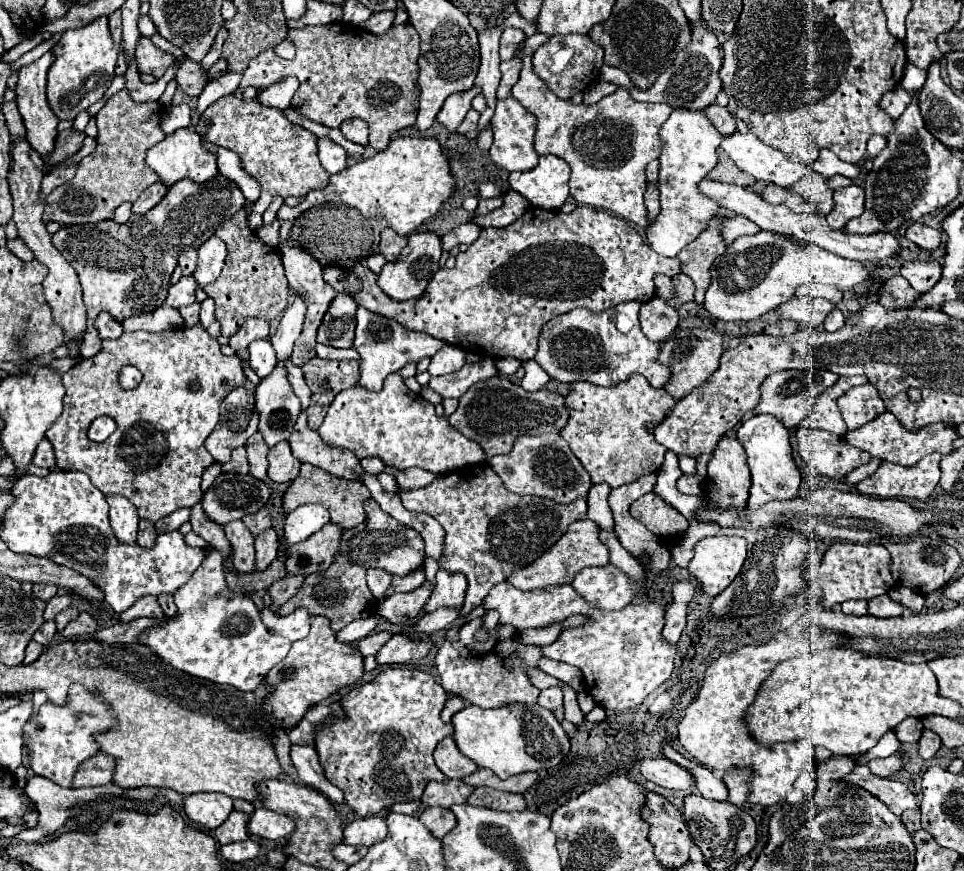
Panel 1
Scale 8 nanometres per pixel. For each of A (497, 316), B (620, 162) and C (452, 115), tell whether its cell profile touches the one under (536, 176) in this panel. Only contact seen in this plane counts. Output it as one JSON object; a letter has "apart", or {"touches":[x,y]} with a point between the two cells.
{"A":{"touches":[545,208]},"B":{"touches":[566,162]},"C":"apart"}

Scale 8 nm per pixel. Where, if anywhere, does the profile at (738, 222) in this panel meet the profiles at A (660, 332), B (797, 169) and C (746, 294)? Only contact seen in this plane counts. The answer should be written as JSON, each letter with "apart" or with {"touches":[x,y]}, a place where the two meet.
{"A":"apart","B":"apart","C":{"touches":[743,236]}}

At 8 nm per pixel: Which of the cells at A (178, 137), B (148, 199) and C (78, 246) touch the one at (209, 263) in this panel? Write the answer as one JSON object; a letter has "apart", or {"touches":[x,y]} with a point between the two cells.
{"A":"apart","B":"apart","C":{"touches":[205,240]}}

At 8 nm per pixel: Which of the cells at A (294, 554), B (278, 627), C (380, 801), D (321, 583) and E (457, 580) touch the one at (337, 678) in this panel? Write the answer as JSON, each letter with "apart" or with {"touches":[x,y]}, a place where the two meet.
{"A":"apart","B":{"touches":[308,631]},"C":{"touches":[350,686]},"D":{"touches":[326,618]},"E":"apart"}

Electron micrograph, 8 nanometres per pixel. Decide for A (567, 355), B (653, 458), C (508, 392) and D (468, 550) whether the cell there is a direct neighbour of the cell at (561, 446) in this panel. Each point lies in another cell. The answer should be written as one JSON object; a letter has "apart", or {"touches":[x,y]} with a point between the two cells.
{"A":"apart","B":{"touches":[576,457]},"C":{"touches":[521,436]},"D":{"touches":[528,494]}}

